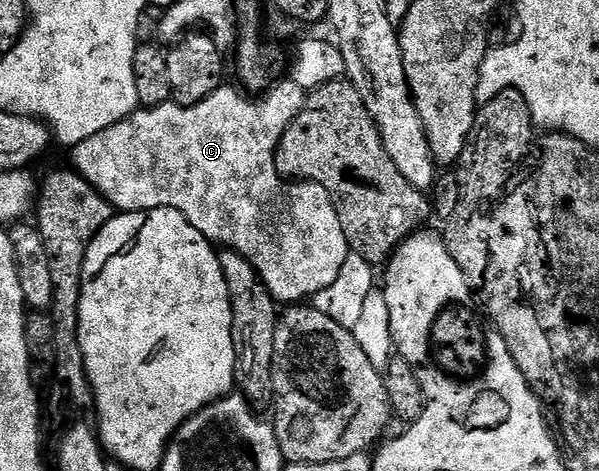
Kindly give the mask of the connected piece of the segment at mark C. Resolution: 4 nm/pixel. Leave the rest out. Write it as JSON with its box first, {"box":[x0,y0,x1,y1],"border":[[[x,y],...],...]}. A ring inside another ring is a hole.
{"box":[71,80,350,303],"border":[[[277,80],[267,91],[261,92],[255,101],[255,96],[241,91],[239,88],[231,89],[228,83],[221,85],[214,95],[199,101],[197,105],[178,105],[169,103],[159,105],[153,109],[137,108],[135,113],[125,119],[106,127],[106,131],[98,131],[98,135],[90,135],[82,143],[78,143],[71,150],[75,172],[86,178],[98,192],[111,203],[113,210],[121,213],[142,213],[145,209],[176,209],[191,225],[198,227],[207,241],[213,246],[233,249],[238,255],[242,255],[258,271],[262,283],[272,293],[272,298],[278,303],[300,303],[305,299],[312,299],[316,293],[330,287],[339,277],[344,262],[350,250],[348,240],[342,231],[342,223],[338,219],[338,211],[330,199],[330,195],[316,181],[307,179],[299,183],[281,177],[276,170],[276,144],[282,139],[284,132],[290,127],[290,123],[302,111],[306,91],[294,80]]]}

